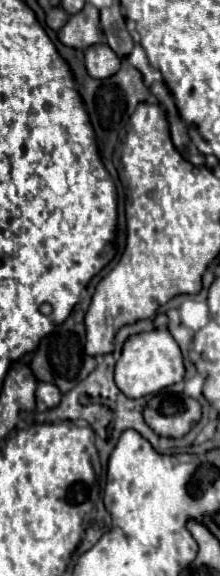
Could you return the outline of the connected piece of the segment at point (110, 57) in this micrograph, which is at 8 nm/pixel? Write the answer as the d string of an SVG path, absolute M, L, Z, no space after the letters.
M95 44L85 50L85 66L89 76L103 80L119 72L121 60L115 56L115 52L107 44Z

